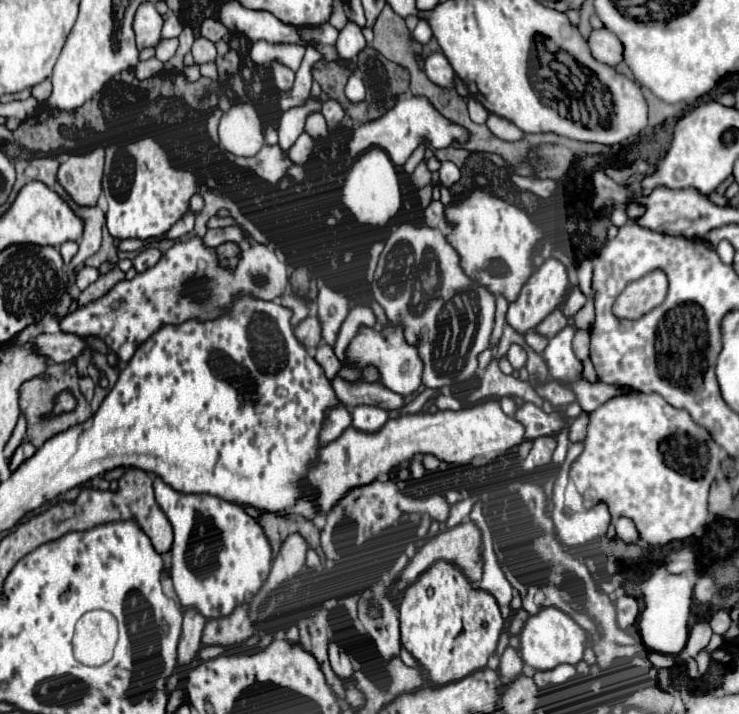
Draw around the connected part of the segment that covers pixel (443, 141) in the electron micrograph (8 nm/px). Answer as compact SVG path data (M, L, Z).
M412 95L404 101L398 101L392 107L392 111L384 113L384 117L378 117L376 121L368 121L368 125L358 125L354 129L354 135L348 139L348 155L356 159L360 153L378 147L388 153L392 163L404 163L422 141L430 141L432 147L442 149L448 147L452 139L464 143L468 139L466 129L460 125L452 125L448 119L444 119L424 97Z

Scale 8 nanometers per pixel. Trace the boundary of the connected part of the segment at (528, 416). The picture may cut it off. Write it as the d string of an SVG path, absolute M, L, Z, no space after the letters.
M524 403L522 407L518 407L514 417L516 421L520 421L520 425L524 425L526 439L538 439L542 435L558 435L558 431L564 425L562 415L558 415L556 411L552 415L546 415L534 403Z

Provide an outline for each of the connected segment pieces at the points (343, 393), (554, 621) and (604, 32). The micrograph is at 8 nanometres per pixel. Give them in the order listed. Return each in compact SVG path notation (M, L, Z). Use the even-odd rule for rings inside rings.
M336 377L332 381L332 389L336 391L336 397L340 399L340 403L348 407L356 407L356 405L376 405L382 409L402 409L404 407L404 397L390 391L388 387L380 383L360 381L360 383L350 385L348 381Z
M544 607L540 613L530 615L520 631L520 657L524 665L532 667L534 671L550 671L562 663L576 665L582 661L584 653L584 643L586 643L586 633L560 609L556 607Z
M594 29L588 37L592 57L606 65L618 65L622 61L622 43L608 29Z

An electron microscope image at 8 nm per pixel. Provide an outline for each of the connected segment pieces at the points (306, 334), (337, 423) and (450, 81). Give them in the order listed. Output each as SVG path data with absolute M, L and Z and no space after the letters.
M316 315L306 317L296 329L294 329L298 341L306 347L306 349L314 349L320 345L322 337L320 337L320 319Z
M344 405L332 407L330 413L328 413L328 417L324 419L324 425L322 425L322 431L320 431L320 443L326 445L326 443L334 441L350 425L352 425L352 415L348 413L348 409Z
M434 53L434 55L430 55L426 59L426 75L436 85L444 85L446 89L456 87L454 69L452 69L452 65L448 63L448 59L442 53Z

